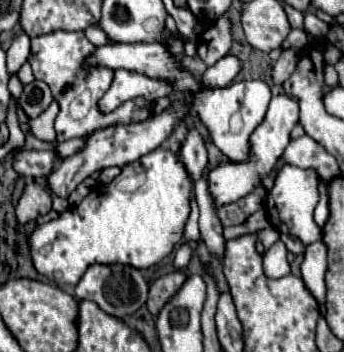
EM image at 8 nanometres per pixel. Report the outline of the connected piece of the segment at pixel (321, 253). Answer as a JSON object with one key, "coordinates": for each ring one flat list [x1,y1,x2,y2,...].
{"coordinates":[[316,242,306,246,304,262,302,262,302,280,306,288,316,296,318,302,324,302,324,272,328,268,324,242]]}

